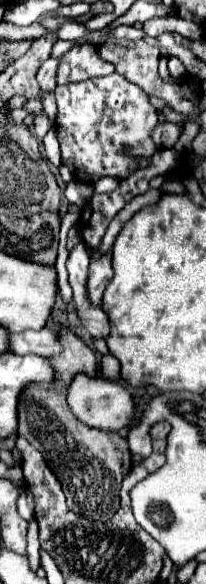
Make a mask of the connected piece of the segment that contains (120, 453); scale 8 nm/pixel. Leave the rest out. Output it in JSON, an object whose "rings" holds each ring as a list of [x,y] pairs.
{"rings":[[[62,329],[58,335],[62,355],[48,359],[54,371],[54,383],[30,383],[18,403],[18,435],[38,449],[52,473],[62,481],[68,507],[94,521],[108,521],[120,507],[120,485],[132,469],[132,457],[126,439],[112,431],[90,429],[80,423],[66,403],[66,387],[76,373],[96,375],[96,357],[92,349],[72,331]]]}

